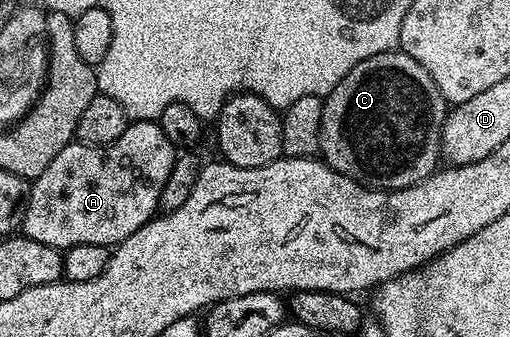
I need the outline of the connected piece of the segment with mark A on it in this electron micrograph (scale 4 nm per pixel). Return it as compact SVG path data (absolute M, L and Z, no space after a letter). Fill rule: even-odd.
M157 120L135 121L110 145L84 145L71 143L44 167L41 175L33 178L28 199L28 211L24 211L21 236L36 239L48 247L65 251L80 243L96 243L113 247L119 245L128 235L140 231L144 223L153 221L159 212L160 191L168 183L168 171L172 171L176 146L164 135Z

